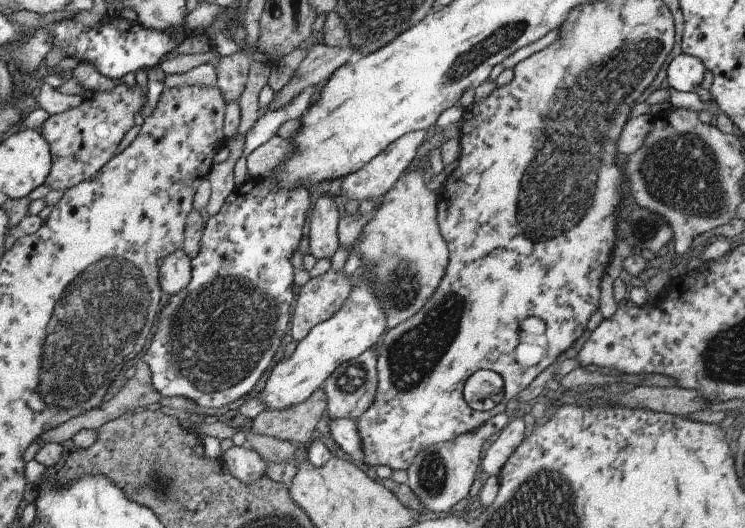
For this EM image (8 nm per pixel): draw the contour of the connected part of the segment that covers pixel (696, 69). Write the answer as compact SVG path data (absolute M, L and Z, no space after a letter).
M683 52L668 64L665 84L680 92L693 92L702 84L706 69L699 58Z

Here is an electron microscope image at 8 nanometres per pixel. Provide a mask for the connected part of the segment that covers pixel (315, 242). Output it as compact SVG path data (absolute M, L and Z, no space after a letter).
M318 197L310 214L310 250L317 260L332 258L339 247L339 214L332 197Z

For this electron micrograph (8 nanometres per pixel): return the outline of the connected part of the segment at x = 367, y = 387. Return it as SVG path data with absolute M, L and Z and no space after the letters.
M368 349L360 356L336 367L336 370L322 384L322 389L327 396L326 416L330 416L330 419L352 419L355 422L373 403L378 384L377 357L373 350Z

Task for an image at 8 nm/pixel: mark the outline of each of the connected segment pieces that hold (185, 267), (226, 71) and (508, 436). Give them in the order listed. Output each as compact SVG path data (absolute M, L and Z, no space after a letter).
M182 249L175 250L160 262L159 285L164 294L180 292L188 286L191 276L191 258Z
M243 50L231 56L222 57L217 72L217 87L221 90L224 102L234 103L238 101L244 92L249 75L251 58L244 54Z
M512 418L501 430L500 435L492 445L487 448L486 455L481 457L482 470L486 474L498 475L508 457L518 448L524 438L524 421L519 418Z

